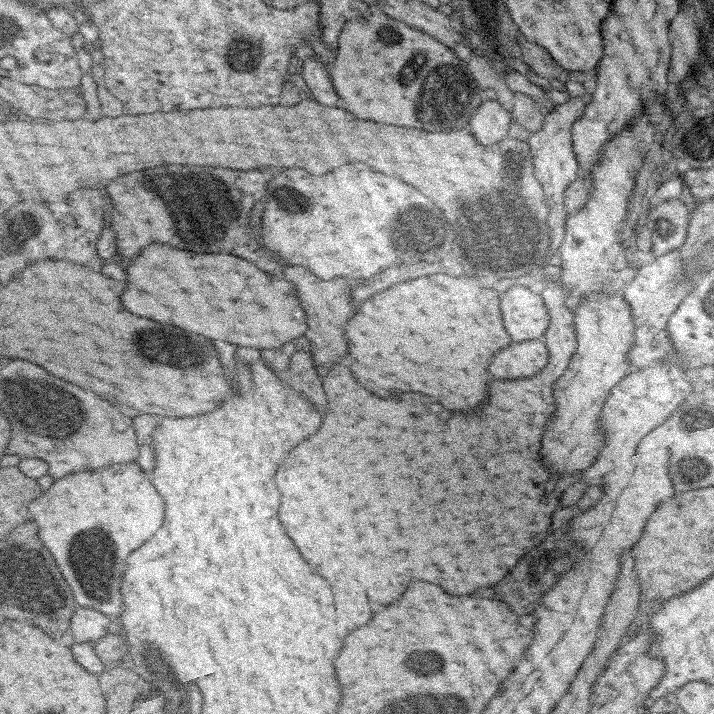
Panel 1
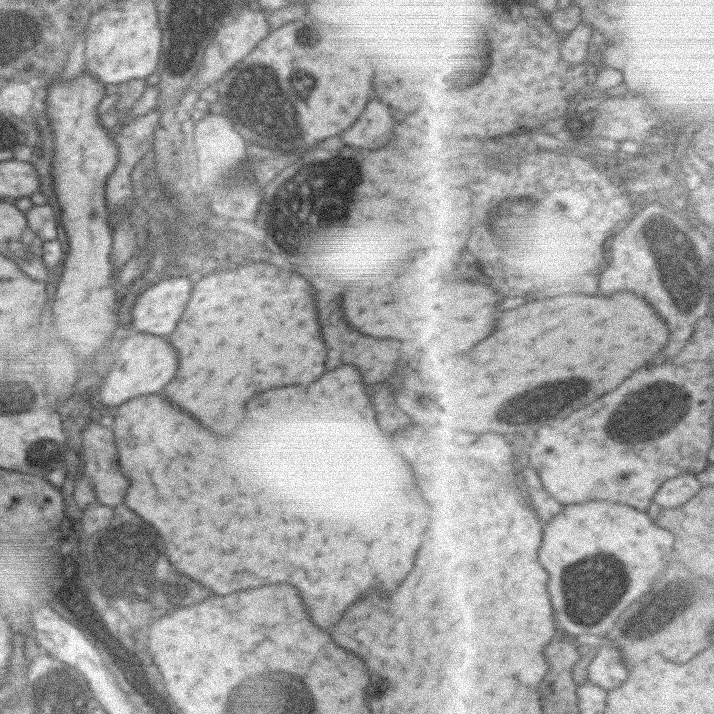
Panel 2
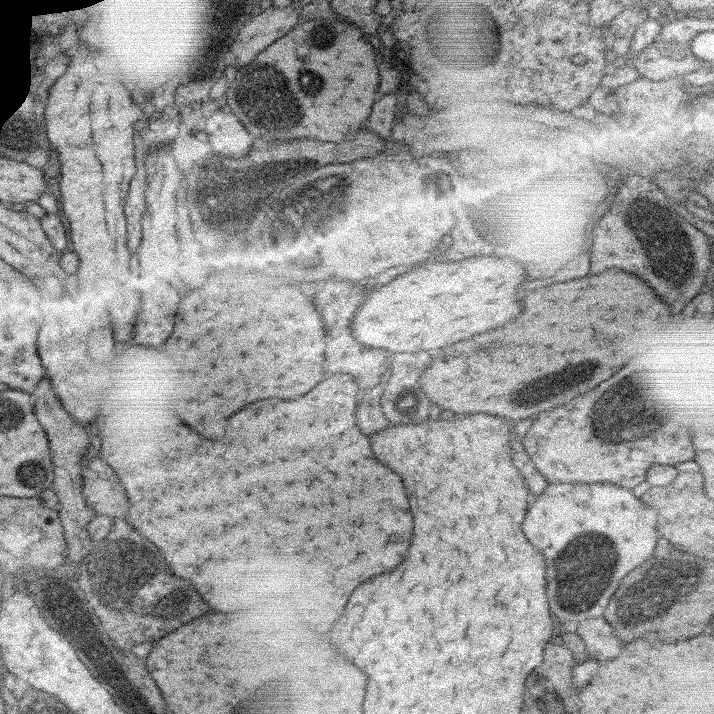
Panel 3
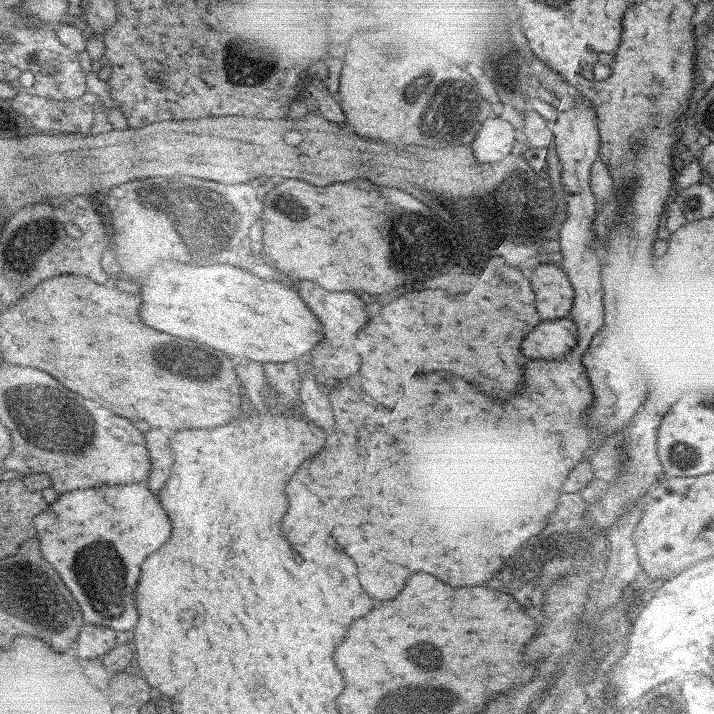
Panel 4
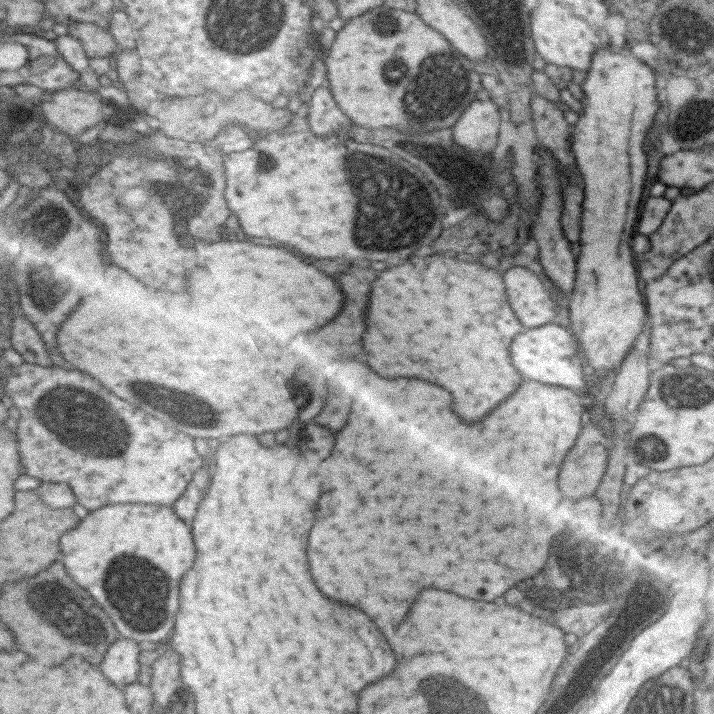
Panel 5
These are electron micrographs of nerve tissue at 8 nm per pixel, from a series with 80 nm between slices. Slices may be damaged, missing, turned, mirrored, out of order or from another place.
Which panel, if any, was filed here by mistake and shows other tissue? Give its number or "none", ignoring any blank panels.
none

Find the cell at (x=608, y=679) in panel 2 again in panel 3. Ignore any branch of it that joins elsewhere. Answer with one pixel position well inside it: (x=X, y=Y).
(x=600, y=645)

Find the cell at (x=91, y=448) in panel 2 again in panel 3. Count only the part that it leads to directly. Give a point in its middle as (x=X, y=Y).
(x=103, y=493)

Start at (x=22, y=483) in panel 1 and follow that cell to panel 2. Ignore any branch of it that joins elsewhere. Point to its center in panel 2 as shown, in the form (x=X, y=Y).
(x=705, y=541)

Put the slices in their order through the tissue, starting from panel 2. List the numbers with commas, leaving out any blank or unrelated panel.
2, 5, 3, 4, 1

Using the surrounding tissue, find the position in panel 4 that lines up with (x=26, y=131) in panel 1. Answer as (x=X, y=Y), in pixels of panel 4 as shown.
(x=32, y=142)

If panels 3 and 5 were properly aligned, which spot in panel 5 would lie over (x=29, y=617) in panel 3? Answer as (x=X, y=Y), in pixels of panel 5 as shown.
(x=679, y=604)

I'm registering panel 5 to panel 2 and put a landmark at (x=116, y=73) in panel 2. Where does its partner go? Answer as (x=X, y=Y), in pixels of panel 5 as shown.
(x=578, y=66)

